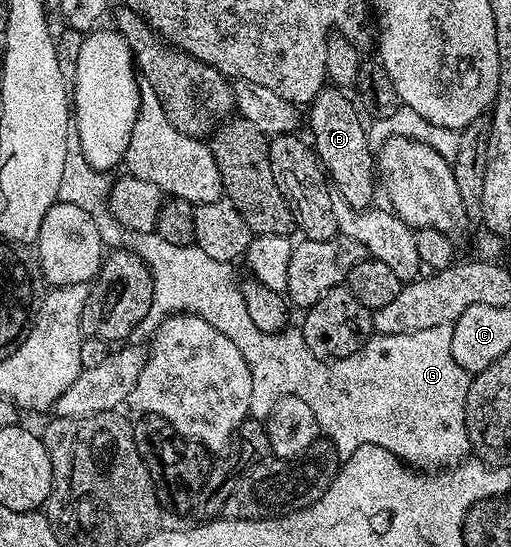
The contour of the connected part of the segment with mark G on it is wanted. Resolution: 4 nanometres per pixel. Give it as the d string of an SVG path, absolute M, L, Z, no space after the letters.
M157 231L152 232L136 232L129 237L129 247L138 253L146 269L150 272L150 276L154 280L154 289L152 290L152 302L150 309L146 315L146 320L151 325L157 326L171 314L186 313L191 316L199 316L204 318L204 322L208 322L212 326L216 326L216 330L220 330L220 334L224 334L228 338L232 338L232 342L236 342L236 350L240 350L240 354L244 354L244 362L248 362L248 370L252 374L252 398L250 399L250 416L254 418L265 418L270 415L274 408L275 402L281 400L283 396L295 396L308 404L312 410L312 414L316 418L319 429L334 443L334 448L338 452L342 452L343 457L353 454L358 448L362 448L365 444L372 446L380 446L384 450L388 450L392 455L398 457L403 462L411 462L410 460L450 460L446 462L458 462L467 455L466 452L470 448L471 441L468 439L465 426L465 398L468 395L468 388L471 377L459 366L456 358L452 356L452 334L453 327L450 324L441 324L440 326L432 326L432 330L416 330L412 334L388 334L380 336L371 335L366 343L362 345L359 352L353 352L351 356L345 356L343 360L319 360L317 356L312 354L312 350L308 350L308 346L304 342L301 331L285 330L276 333L265 333L252 322L245 306L245 298L239 285L235 282L234 276L230 273L231 265L225 260L217 260L216 258L208 258L205 248L197 246L176 246L172 242L168 242L164 237L159 236Z

